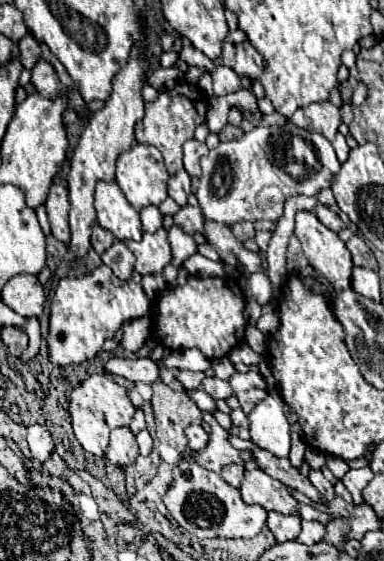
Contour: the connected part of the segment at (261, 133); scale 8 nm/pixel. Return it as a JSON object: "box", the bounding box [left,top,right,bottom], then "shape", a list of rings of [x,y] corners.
{"box":[196,125,340,225],"shape":[[[256,125],[252,131],[246,131],[238,139],[222,141],[218,147],[210,149],[206,157],[202,157],[202,177],[196,197],[200,201],[200,209],[206,219],[234,225],[240,221],[278,221],[284,211],[284,203],[290,197],[306,195],[316,197],[322,189],[332,187],[334,177],[340,171],[340,163],[336,159],[334,147],[326,137],[318,133],[310,133],[302,129],[302,139],[310,141],[314,149],[314,157],[318,161],[316,167],[298,163],[294,153],[290,151],[290,133],[284,135],[284,129],[278,125]]]}

